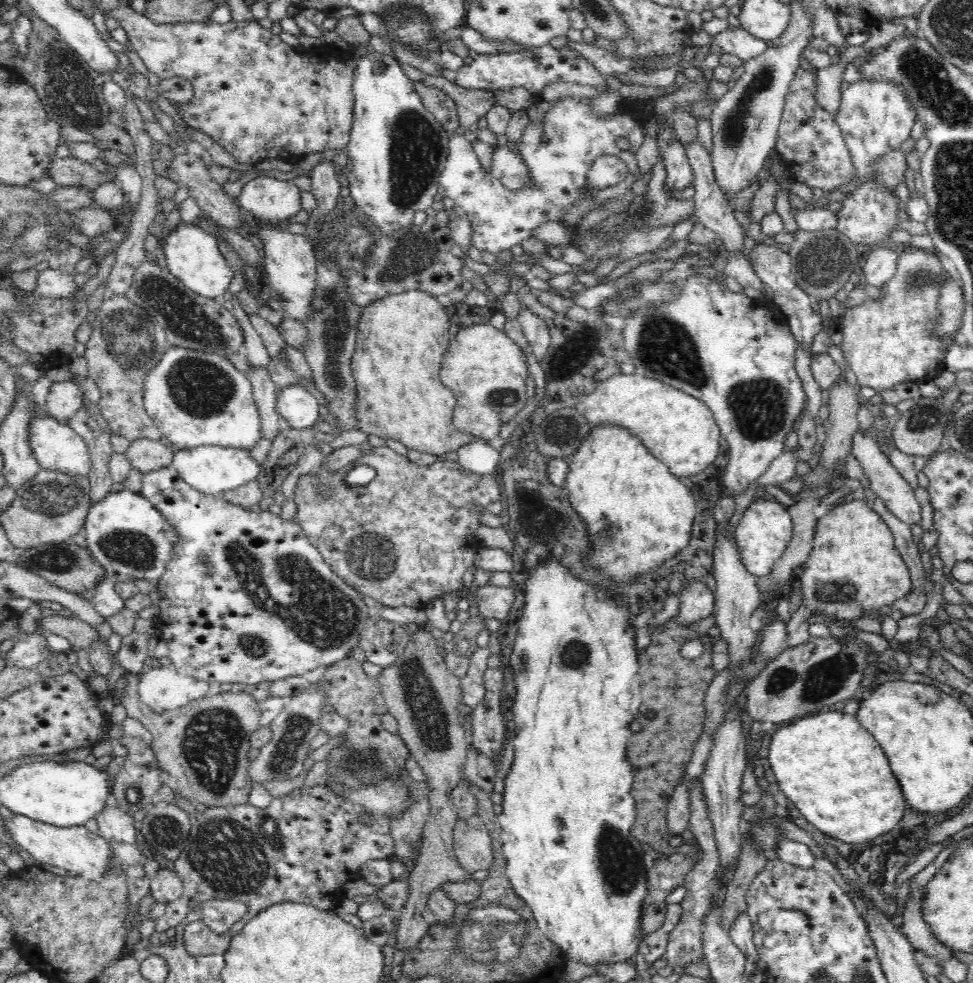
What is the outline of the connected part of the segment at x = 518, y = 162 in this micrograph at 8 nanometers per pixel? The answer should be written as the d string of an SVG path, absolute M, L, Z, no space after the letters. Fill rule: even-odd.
M506 145L500 148L494 146L490 174L510 190L518 190L532 182L532 177L522 162L522 157L510 151Z

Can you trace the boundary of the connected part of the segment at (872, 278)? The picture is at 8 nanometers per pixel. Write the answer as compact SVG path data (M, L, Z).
M884 242L874 246L872 252L865 257L863 273L866 275L866 282L874 288L882 289L897 272L898 254L892 246Z

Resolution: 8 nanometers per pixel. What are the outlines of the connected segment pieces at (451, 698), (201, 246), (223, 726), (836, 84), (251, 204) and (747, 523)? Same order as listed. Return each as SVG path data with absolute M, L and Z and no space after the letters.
M430 628L416 631L396 662L390 667L382 667L376 678L389 714L398 721L398 736L422 767L425 782L430 787L427 798L431 815L423 828L420 854L408 878L410 896L402 908L396 931L394 948L406 951L414 948L429 929L430 924L422 917L422 912L428 911L428 897L433 890L446 883L472 879L471 873L466 872L455 857L452 832L459 818L450 799L450 792L462 784L466 758L471 748L469 733L460 723L460 705L463 704L460 684L463 678L456 677L448 669L436 640L437 633Z
M195 223L182 224L170 233L162 245L169 272L180 280L188 292L200 297L221 300L229 292L230 282L235 276L230 264L218 249L218 238L207 234Z
M129 669L126 673L126 690L121 704L126 708L129 718L138 720L151 733L152 751L160 767L172 778L178 780L175 792L190 800L193 804L200 802L206 807L240 806L248 804L248 796L252 792L248 770L251 761L248 752L251 749L250 736L261 728L259 703L245 691L224 692L214 696L206 695L190 702L190 705L175 710L166 710L163 714L155 714L150 707L144 705L138 695L140 674Z
M840 63L816 70L813 95L824 110L834 115L840 108L841 94L843 93L840 84L842 84L844 70L846 70L846 66L842 66Z
M262 175L246 182L238 203L251 212L258 223L284 225L303 208L301 194L302 190L293 181Z
M762 495L756 497L735 530L735 541L747 571L757 578L770 574L789 545L792 535L793 522L787 508L774 498Z

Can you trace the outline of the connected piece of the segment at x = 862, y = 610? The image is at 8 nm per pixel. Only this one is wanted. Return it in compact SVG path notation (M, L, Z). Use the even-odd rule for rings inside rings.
M860 499L836 506L830 511L821 510L810 556L798 576L804 591L802 606L808 608L808 612L819 610L839 623L856 620L874 610L879 611L882 606L890 606L912 590L909 568L895 546L892 531L873 510L871 503Z

